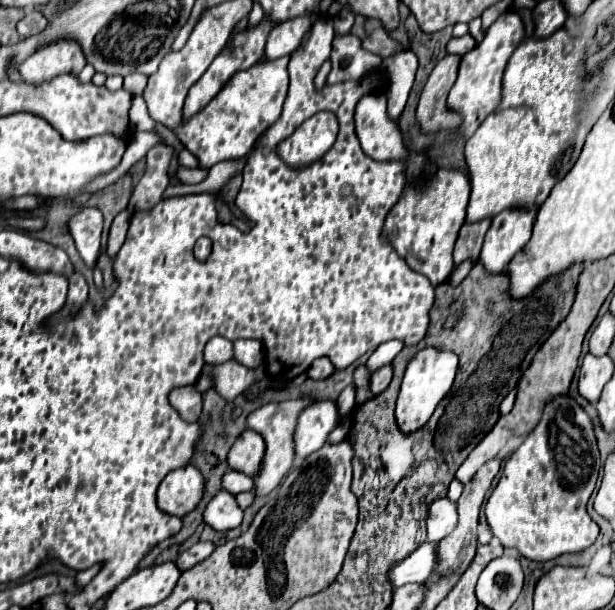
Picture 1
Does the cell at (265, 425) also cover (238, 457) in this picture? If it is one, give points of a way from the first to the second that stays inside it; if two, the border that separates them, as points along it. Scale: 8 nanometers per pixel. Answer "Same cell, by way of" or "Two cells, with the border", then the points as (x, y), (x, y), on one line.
Two cells, with the border (248, 430), (258, 432), (263, 437), (266, 446), (262, 470), (259, 472), (259, 475), (256, 475), (254, 477)

